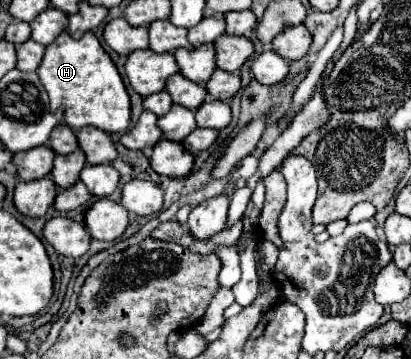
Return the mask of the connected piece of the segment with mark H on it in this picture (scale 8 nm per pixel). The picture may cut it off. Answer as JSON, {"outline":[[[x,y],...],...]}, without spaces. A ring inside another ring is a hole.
{"outline":[[[66,31],[60,33],[54,43],[46,47],[38,77],[50,97],[50,111],[62,109],[64,121],[72,131],[78,131],[84,125],[94,125],[106,133],[128,129],[130,97],[116,65],[92,31],[84,33],[80,39],[72,39]]]}

